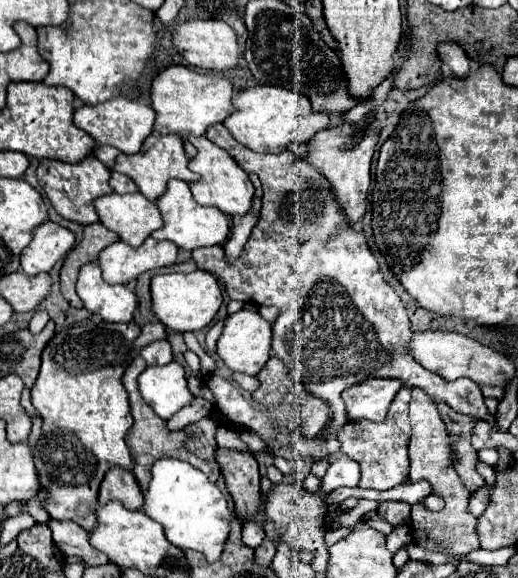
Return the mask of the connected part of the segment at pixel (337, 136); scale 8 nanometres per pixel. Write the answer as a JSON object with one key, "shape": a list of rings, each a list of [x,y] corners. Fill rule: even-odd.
{"shape":[[[334,126],[314,134],[314,142],[308,142],[308,154],[302,156],[304,162],[312,164],[330,182],[330,190],[334,190],[334,198],[338,198],[348,226],[354,226],[366,212],[366,194],[370,188],[370,162],[374,154],[374,144],[378,140],[378,132],[370,132],[364,134],[352,150],[342,150],[344,142],[354,134],[356,128],[358,126]]]}

